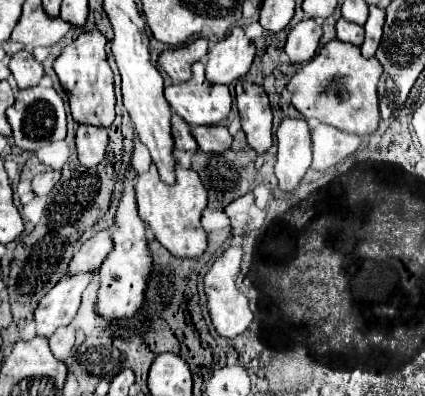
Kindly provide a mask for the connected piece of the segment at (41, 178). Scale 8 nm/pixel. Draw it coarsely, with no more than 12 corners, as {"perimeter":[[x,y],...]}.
{"perimeter":[[43,172],[31,180],[35,196],[47,196],[59,172]]}

